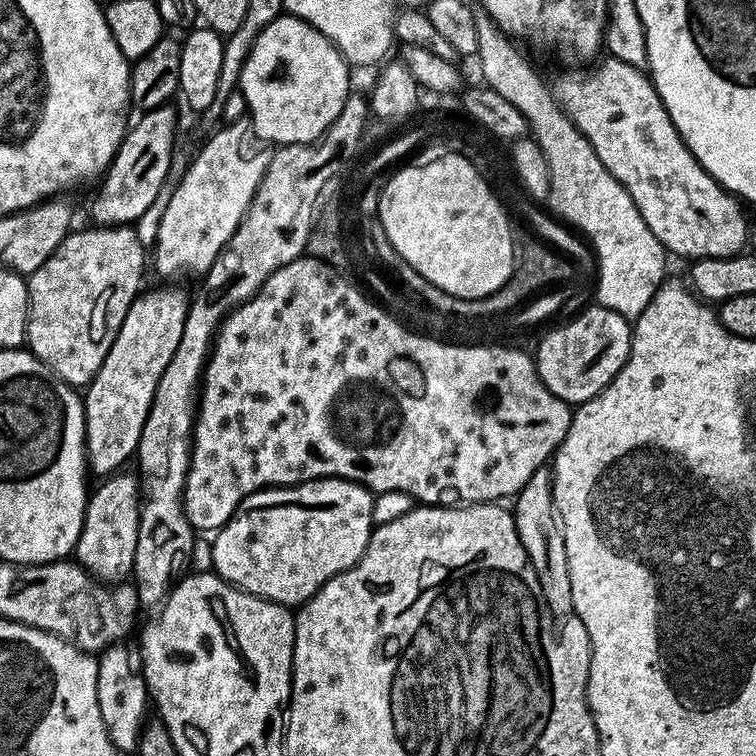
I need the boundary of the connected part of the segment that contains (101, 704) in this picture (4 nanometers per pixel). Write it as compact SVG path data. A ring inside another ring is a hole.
M123 643L112 644L110 647L105 648L97 657L98 664L98 683L97 683L97 695L98 695L98 708L101 711L103 725L106 726L107 734L111 738L113 747L120 753L128 752L133 753L137 746L140 732L143 728L143 722L147 717L146 706L150 700L150 693L147 689L147 684L143 675L139 671L133 672L132 660L134 664L134 658L130 656L129 650Z

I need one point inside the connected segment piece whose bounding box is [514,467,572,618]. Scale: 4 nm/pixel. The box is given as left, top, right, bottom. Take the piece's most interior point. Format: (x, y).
(537, 523)

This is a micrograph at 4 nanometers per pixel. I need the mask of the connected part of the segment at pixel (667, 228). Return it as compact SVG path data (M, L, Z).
M613 56L601 59L599 62L593 63L589 68L592 69L590 69L588 73L562 73L561 76L557 78L556 84L553 83L551 85L552 95L556 97L556 101L559 102L565 114L574 122L574 126L577 130L590 142L590 146L594 146L594 152L598 154L598 158L602 164L606 166L606 170L610 170L610 174L614 174L614 178L618 178L618 182L628 191L630 198L634 202L634 206L638 206L638 214L642 214L642 218L646 222L646 226L650 226L654 238L658 238L658 242L662 242L665 249L667 249L671 255L673 252L676 256L688 256L687 259L689 261L703 260L704 258L722 258L725 260L727 256L741 255L741 253L745 251L744 243L748 240L748 216L744 213L745 205L741 203L737 197L733 196L731 192L727 192L727 190L699 164L694 158L692 151L685 146L684 139L678 134L678 130L674 126L674 122L670 118L670 114L666 110L662 98L656 93L656 88L653 86L651 79L649 79L641 69L630 66L626 62L622 62Z

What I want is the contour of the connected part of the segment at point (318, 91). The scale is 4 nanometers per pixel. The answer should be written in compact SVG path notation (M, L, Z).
M289 14L280 15L277 20L270 22L270 26L266 26L266 30L262 30L262 34L258 34L258 38L254 42L254 46L246 58L246 66L242 66L242 74L240 75L240 82L238 85L241 94L245 96L247 115L252 121L252 128L256 131L256 135L267 140L269 145L272 146L310 144L319 140L320 137L323 136L325 130L332 125L334 118L338 118L338 114L342 110L346 98L350 95L350 88L348 88L348 71L350 71L349 65L342 57L339 49L337 49L331 40L328 40L323 33L296 16Z

